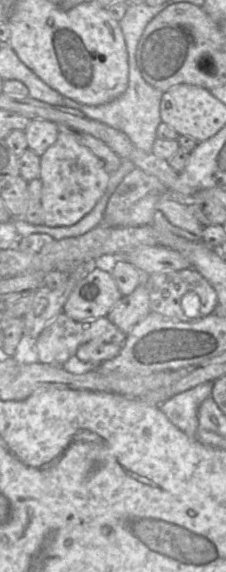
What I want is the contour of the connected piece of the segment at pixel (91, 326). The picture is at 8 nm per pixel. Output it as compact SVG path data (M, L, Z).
M61 313L35 339L35 347L39 357L38 362L62 366L71 358L76 357L78 348L84 343L104 341L122 345L125 338L126 335L107 317L100 317L91 321L76 321Z

